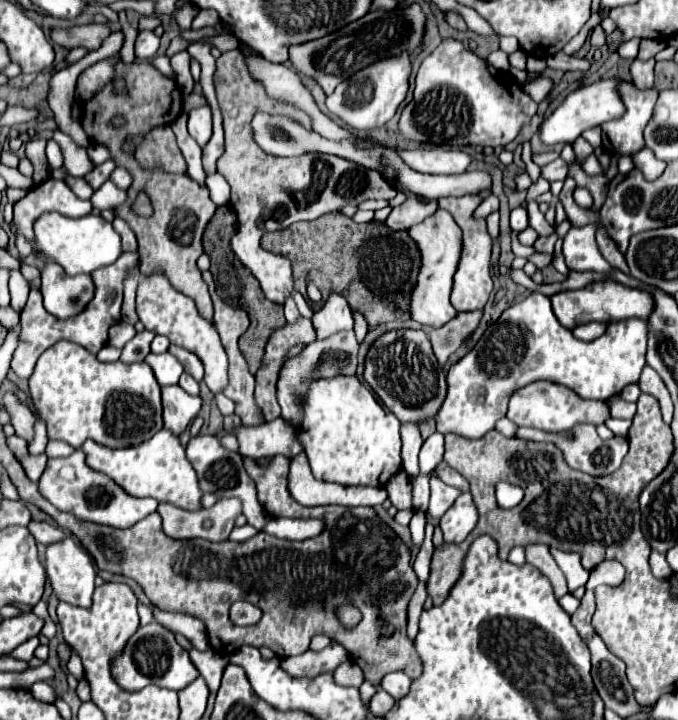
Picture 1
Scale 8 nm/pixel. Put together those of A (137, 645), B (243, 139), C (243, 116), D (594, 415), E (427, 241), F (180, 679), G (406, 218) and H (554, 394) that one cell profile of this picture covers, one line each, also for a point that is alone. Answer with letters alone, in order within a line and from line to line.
A F
B C
D H
E
G

